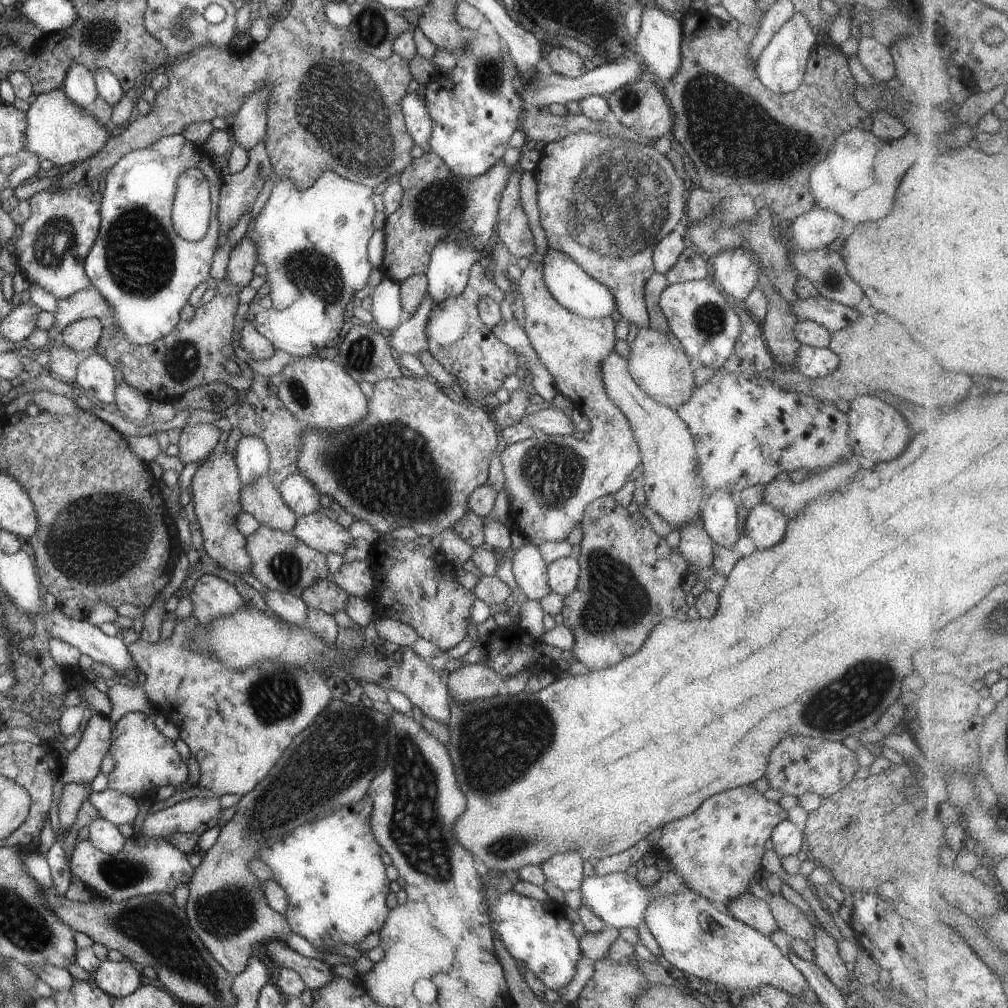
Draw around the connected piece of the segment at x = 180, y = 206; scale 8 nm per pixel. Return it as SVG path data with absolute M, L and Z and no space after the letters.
M198 167L184 169L177 178L170 214L173 235L185 241L199 241L207 233L211 208L211 184L204 170Z

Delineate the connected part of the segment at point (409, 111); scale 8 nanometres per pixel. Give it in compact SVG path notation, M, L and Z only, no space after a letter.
M417 91L408 93L401 102L406 128L416 145L432 152L429 138L433 131L433 118L429 115L426 99Z

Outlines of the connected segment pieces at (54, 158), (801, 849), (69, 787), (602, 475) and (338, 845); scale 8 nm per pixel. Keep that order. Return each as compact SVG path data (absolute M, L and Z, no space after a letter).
M62 89L38 93L31 99L27 110L27 148L35 152L41 160L50 160L59 166L70 162L81 163L93 157L113 136L115 131L103 125L90 111L80 108L70 100Z
M788 818L776 825L771 834L772 849L781 858L786 855L805 854L805 836L803 827L792 823Z
M66 783L59 803L59 822L61 836L64 830L71 827L77 819L80 807L89 800L92 794L91 783Z
M533 259L522 271L518 279L518 290L522 294L522 302L526 315L523 329L534 347L538 360L554 377L559 392L568 395L572 401L581 405L580 412L584 413L591 422L591 430L584 438L556 438L555 436L536 436L507 445L500 449L500 458L505 474L503 488L509 500L510 519L513 532L518 532L530 538L530 542L541 545L546 541L564 541L579 522L583 521L585 508L593 500L606 495L614 495L626 481L632 470L641 463L641 452L637 438L634 436L630 421L624 413L610 400L605 391L601 373L601 362L614 349L615 321L611 317L589 319L580 316L565 306L562 306L548 290L544 282L543 261Z
M366 793L358 802L348 803L337 811L326 814L324 817L318 818L315 821L310 821L308 824L301 824L297 829L294 829L285 839L275 842L272 846L263 846L263 849L259 850L259 858L270 867L276 881L282 888L287 892L288 895L288 906L284 916L289 922L291 932L302 936L305 940L308 940L310 944L318 951L328 952L333 946L340 946L340 944L350 944L351 946L360 944L366 936L371 932L379 932L384 926L385 920L387 919L389 909L386 905L386 896L391 892L390 880L386 875L386 866L382 859L380 859L381 846L374 836L371 816L373 813L373 802L372 797Z

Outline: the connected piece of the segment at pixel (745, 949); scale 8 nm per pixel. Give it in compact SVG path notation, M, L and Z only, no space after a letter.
M690 888L655 898L645 910L644 925L650 929L660 945L662 958L673 967L702 980L724 984L734 993L740 989L755 991L762 985L770 985L790 993L797 1000L810 988L806 977L782 954L769 936L740 922L732 915L721 912L716 906L712 906L706 897Z

